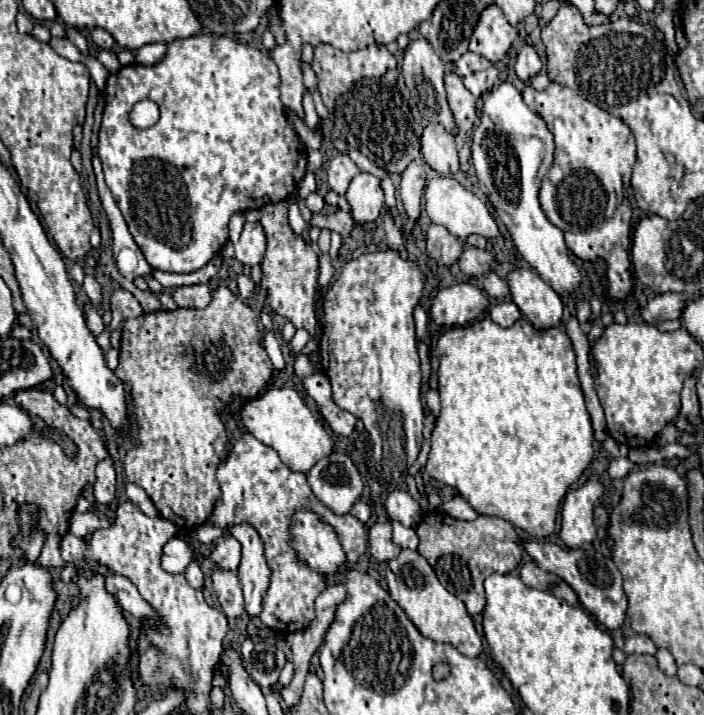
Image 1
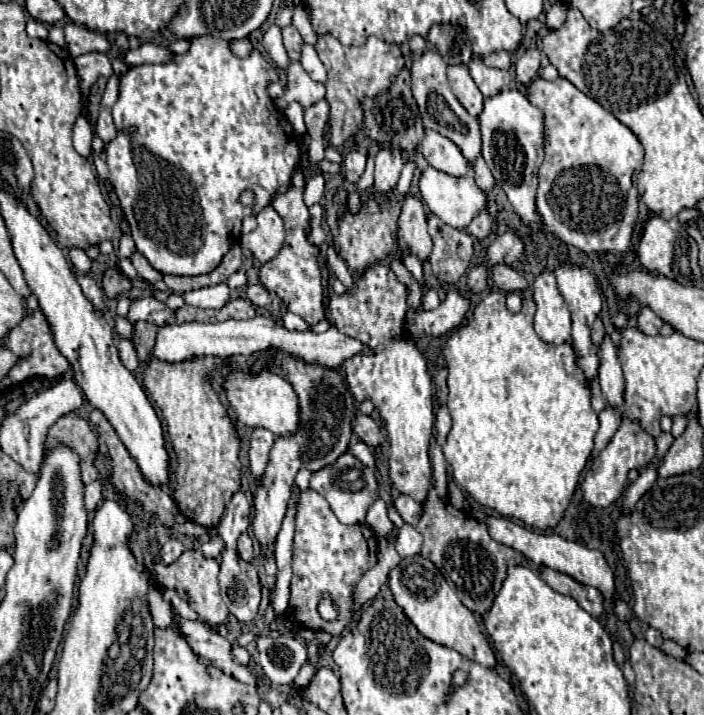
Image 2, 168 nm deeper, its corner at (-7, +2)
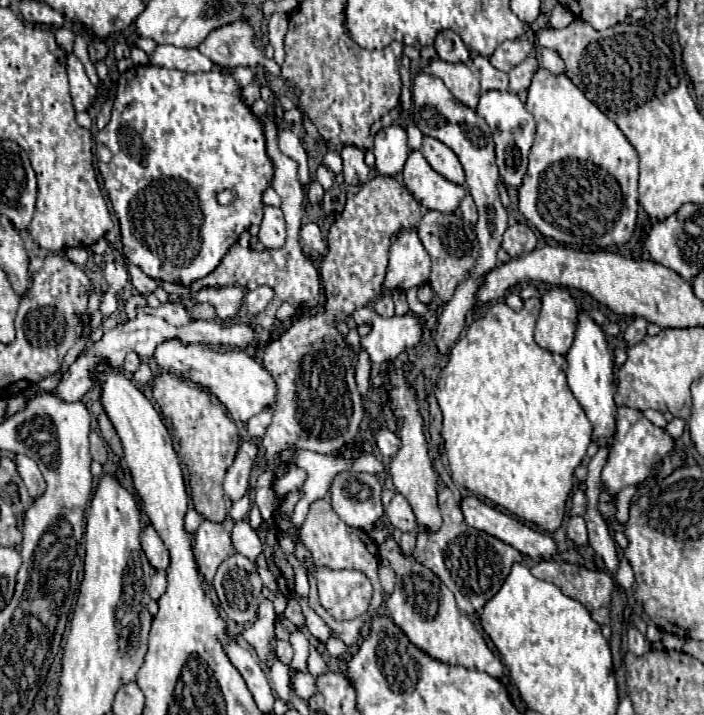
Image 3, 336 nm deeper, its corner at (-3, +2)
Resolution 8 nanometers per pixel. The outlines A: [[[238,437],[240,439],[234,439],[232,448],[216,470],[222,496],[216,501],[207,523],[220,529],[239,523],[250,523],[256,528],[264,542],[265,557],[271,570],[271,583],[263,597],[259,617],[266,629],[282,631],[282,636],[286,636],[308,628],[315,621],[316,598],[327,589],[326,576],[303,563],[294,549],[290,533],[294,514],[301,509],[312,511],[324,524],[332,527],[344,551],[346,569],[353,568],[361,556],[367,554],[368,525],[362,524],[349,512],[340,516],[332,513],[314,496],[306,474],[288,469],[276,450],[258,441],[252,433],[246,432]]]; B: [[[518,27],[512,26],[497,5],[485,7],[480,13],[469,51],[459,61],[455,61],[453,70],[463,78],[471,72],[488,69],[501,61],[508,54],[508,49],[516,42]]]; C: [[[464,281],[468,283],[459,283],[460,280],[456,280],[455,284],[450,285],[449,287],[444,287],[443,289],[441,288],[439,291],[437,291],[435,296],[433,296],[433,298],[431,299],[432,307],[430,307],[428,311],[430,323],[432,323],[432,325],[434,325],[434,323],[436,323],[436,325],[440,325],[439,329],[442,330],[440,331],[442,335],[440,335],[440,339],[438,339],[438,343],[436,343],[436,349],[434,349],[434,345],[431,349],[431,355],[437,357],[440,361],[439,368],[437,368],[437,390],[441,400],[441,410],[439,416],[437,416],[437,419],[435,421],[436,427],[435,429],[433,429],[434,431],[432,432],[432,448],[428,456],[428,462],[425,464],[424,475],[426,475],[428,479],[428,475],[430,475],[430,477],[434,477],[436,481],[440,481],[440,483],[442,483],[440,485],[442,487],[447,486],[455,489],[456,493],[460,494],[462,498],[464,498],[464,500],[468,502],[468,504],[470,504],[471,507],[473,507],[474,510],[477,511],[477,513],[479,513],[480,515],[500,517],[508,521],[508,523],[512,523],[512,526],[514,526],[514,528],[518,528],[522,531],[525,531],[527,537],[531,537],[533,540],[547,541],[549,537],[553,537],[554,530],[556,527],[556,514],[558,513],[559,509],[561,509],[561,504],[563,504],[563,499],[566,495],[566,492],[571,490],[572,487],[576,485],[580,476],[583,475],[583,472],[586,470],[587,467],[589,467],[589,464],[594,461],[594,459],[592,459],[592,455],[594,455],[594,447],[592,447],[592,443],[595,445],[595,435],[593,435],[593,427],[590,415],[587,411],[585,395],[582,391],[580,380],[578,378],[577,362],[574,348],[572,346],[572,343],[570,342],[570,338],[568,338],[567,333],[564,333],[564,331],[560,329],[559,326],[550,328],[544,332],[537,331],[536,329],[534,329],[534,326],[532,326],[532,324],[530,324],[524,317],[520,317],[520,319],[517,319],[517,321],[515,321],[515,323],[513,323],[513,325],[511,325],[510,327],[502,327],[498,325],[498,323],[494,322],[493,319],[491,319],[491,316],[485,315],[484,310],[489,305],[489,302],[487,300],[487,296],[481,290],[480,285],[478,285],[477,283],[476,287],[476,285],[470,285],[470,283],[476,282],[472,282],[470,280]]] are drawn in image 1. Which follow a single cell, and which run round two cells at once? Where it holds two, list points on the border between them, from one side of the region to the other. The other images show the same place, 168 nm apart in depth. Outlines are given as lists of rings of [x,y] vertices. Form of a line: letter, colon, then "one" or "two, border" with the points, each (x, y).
A: one
B: two, border (469, 50), (481, 54), (493, 64)
C: two, border (484, 315), (465, 324), (441, 329)

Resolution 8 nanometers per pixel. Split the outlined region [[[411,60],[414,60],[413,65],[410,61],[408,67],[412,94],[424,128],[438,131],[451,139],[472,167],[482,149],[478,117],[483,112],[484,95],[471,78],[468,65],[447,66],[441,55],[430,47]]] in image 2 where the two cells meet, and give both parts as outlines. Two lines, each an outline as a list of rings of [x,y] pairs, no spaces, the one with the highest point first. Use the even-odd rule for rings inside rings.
[[[430,47],[411,60],[414,60],[413,65],[410,61],[408,67],[411,76],[412,94],[418,105],[424,128],[438,131],[441,135],[451,139],[451,142],[459,147],[464,158],[469,162],[469,166],[472,167],[482,149],[479,120],[471,117],[453,94],[451,84],[449,84],[447,78],[447,63],[436,50],[432,50]]]
[[[468,65],[448,66],[447,78],[459,103],[471,117],[478,119],[483,112],[484,95],[471,78]]]

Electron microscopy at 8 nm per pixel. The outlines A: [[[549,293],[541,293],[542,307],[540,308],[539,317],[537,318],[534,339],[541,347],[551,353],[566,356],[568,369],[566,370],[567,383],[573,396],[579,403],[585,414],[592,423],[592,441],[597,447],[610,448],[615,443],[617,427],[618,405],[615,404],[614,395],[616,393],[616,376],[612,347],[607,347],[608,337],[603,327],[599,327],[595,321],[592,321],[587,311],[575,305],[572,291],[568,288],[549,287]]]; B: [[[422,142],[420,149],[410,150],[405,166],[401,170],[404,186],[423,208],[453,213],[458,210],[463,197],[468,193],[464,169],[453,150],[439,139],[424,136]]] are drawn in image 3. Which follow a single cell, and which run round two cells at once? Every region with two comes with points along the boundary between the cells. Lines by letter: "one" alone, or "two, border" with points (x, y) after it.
A: two, border (580, 308), (577, 313), (574, 336), (566, 356)
B: two, border (420, 149), (422, 156), (435, 170), (452, 182), (465, 186)

